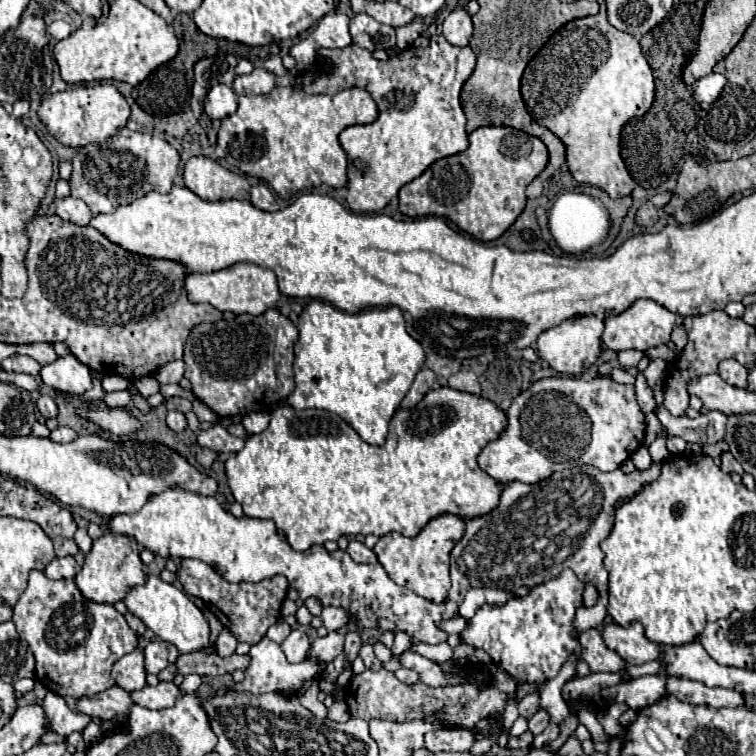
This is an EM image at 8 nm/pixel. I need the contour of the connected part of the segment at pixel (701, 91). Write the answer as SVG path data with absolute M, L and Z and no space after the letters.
M708 74L706 78L700 78L694 84L694 92L692 92L694 100L696 102L708 102L708 104L712 104L720 96L724 84L726 84L726 78L722 74Z

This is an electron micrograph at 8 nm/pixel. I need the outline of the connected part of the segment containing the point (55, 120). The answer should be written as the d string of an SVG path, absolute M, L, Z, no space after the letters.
M100 82L94 86L78 86L74 90L50 94L42 100L38 108L38 118L60 144L82 148L88 144L104 142L110 136L114 136L120 128L124 128L130 118L130 106L112 84Z

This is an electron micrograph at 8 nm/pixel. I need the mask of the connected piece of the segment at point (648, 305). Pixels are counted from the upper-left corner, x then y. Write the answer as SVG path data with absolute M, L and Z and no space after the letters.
M636 300L626 312L612 316L606 320L606 330L602 334L602 342L606 348L620 352L620 350L646 350L652 346L666 344L670 340L670 334L676 326L676 314L666 310L664 306L656 304L654 300Z

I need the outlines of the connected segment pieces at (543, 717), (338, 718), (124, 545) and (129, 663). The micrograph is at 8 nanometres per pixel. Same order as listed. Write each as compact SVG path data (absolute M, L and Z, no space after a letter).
M538 710L538 712L528 720L528 730L536 736L536 734L544 732L544 728L548 726L548 722L550 722L550 716L546 714L546 710Z
M334 702L330 708L328 708L328 718L334 720L334 722L346 722L350 718L348 714L348 706L344 702Z
M106 532L102 538L94 540L92 550L86 554L82 570L76 574L76 586L82 596L98 604L116 604L118 600L124 600L126 594L142 582L146 582L146 572L140 560L140 548L136 540L114 532Z
M134 650L134 652L122 656L112 668L112 678L114 678L114 684L118 684L120 688L124 688L128 692L142 690L146 686L146 670L144 670L142 650Z

